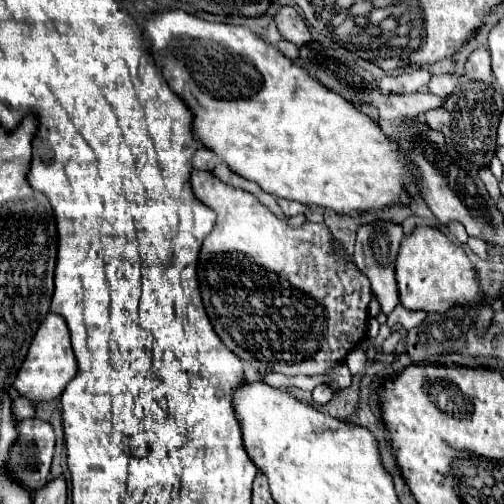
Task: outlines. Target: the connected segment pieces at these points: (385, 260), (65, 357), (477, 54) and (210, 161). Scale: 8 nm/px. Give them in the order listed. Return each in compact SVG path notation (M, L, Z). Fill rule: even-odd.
M382 221L362 225L358 229L358 237L356 237L354 263L364 275L368 275L370 285L372 285L372 293L378 299L380 309L382 309L384 315L390 315L394 311L394 307L400 303L398 285L396 285L396 257L398 257L398 249L400 249L402 239L404 239L402 225L382 223Z
M48 313L44 317L44 321L40 323L36 335L34 335L34 341L30 345L26 361L22 363L22 367L18 371L18 377L14 381L14 387L26 399L52 401L74 379L76 371L78 371L78 363L76 363L76 357L74 357L74 353L70 349L70 333L68 333L66 321L62 319L62 315Z
M476 49L466 61L466 77L470 81L494 83L492 67L490 67L490 53L486 49Z
M200 147L196 151L196 155L194 155L194 169L208 169L208 171L212 171L216 165L218 165L218 159L214 157L214 153L210 153L204 147Z

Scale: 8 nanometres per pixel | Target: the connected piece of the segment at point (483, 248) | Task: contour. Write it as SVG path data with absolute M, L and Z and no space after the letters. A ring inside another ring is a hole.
M470 237L468 239L468 247L472 249L472 253L480 259L488 259L488 245L482 241L482 239L476 239L476 237Z

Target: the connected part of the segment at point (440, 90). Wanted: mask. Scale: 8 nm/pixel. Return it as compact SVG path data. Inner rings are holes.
M440 75L440 77L432 77L428 81L428 89L434 95L450 95L456 89L456 83L460 81L458 75Z

